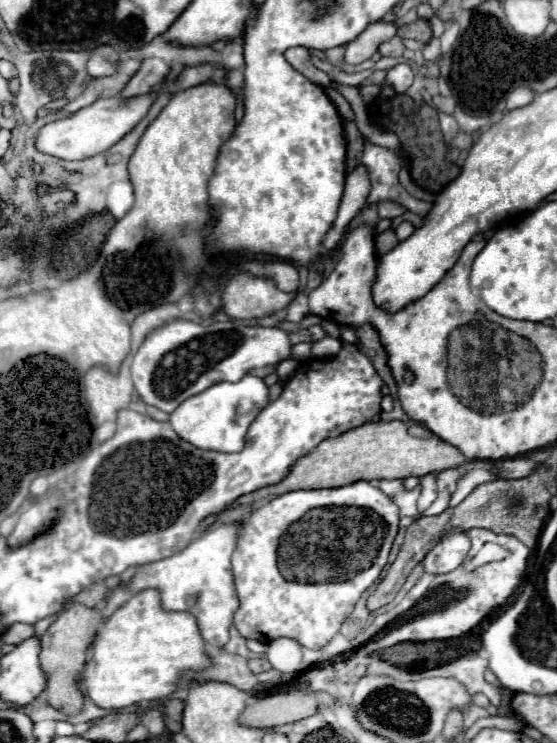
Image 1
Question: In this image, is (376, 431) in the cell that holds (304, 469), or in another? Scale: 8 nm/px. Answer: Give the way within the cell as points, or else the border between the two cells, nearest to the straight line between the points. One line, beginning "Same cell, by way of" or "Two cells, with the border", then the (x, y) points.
Same cell, by way of (341, 456)

